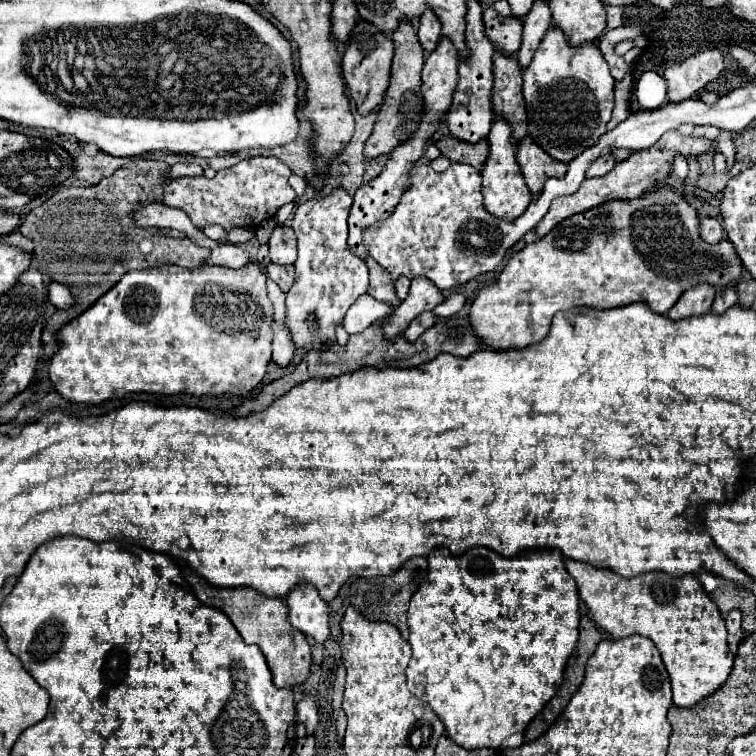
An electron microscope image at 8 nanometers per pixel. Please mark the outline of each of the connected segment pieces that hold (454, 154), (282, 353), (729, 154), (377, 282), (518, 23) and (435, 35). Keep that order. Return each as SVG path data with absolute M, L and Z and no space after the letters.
M446 134L436 142L436 146L442 152L442 156L446 156L448 160L470 164L476 170L482 170L486 158L488 158L488 140L486 138L472 144L472 142L462 142L462 140Z
M272 322L272 332L274 332L272 360L280 366L286 366L294 356L294 344L290 340L290 332L286 330L284 324L278 324L278 322Z
M720 130L720 136L716 140L716 148L726 156L726 168L730 170L732 160L734 160L734 142L732 142L732 132L730 130Z
M368 256L364 262L370 268L370 288L368 288L368 294L388 304L388 306L392 306L392 310L396 310L398 296L396 296L394 280L386 274L386 270L382 270L382 266L378 266L378 262L374 262L374 258Z
M494 8L484 10L486 36L496 42L494 46L506 54L518 52L522 42L522 20L516 16L500 16Z
M428 8L422 12L422 16L418 18L418 40L422 44L422 48L428 52L432 52L440 40L440 34L442 34L442 24L438 24L436 20L438 16Z

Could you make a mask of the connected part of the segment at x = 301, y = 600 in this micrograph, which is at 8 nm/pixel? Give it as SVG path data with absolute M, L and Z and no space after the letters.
M298 584L286 598L288 604L288 622L294 630L304 636L314 638L316 642L326 642L330 636L328 630L328 606L316 594L314 586Z

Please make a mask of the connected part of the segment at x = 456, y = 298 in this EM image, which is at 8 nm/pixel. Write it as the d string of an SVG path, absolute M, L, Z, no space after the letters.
M450 294L440 306L434 308L434 314L436 316L442 316L442 318L448 318L448 316L454 316L462 306L466 304L466 298L464 294Z

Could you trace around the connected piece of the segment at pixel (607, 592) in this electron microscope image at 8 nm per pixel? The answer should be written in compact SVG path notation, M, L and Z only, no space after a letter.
M566 558L564 564L578 584L580 598L586 604L590 618L600 628L612 638L640 634L656 644L670 674L672 700L676 706L690 708L712 696L726 682L734 656L726 646L724 618L696 576L648 572L636 578L622 578L608 568L590 566L570 558Z

